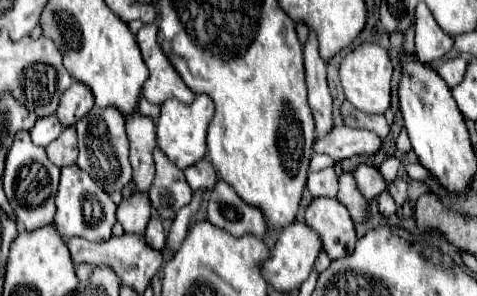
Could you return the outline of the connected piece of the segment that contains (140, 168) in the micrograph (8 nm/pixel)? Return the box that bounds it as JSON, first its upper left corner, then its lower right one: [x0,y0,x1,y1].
[126,113,156,193]

